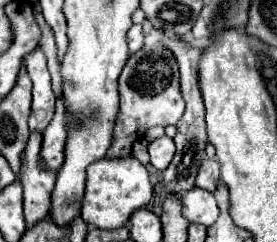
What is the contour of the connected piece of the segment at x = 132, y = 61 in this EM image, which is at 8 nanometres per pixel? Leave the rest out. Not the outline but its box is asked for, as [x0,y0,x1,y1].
[107,42,185,158]

